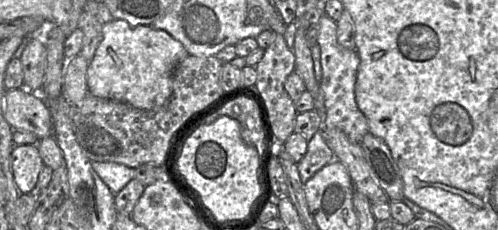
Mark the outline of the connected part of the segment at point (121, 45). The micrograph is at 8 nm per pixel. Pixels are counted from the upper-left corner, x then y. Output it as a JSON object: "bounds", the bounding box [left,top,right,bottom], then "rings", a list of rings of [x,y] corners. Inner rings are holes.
{"bounds":[87,19,189,110],"rings":[[[113,19],[104,23],[102,39],[93,59],[87,68],[87,86],[89,94],[116,101],[144,110],[150,110],[165,104],[172,94],[172,74],[175,67],[189,54],[181,42],[164,30],[149,25],[131,25],[123,19]]]}

